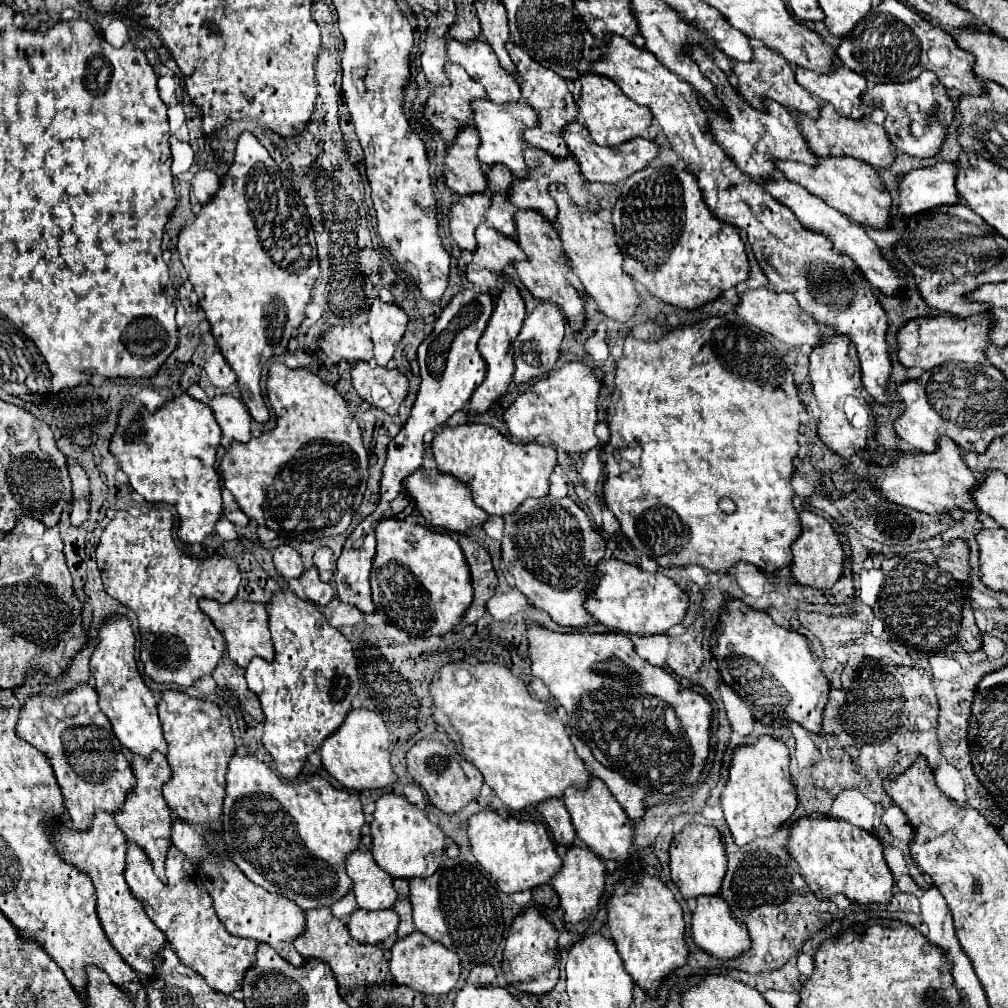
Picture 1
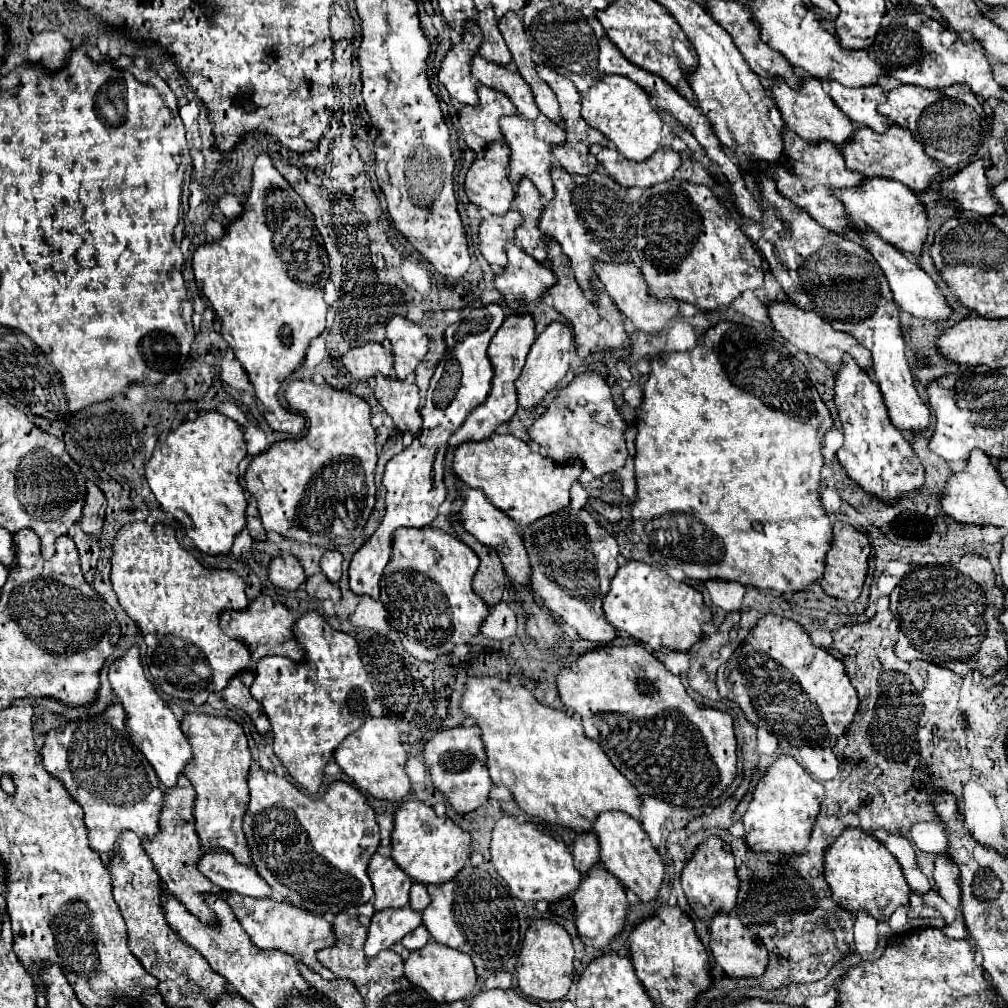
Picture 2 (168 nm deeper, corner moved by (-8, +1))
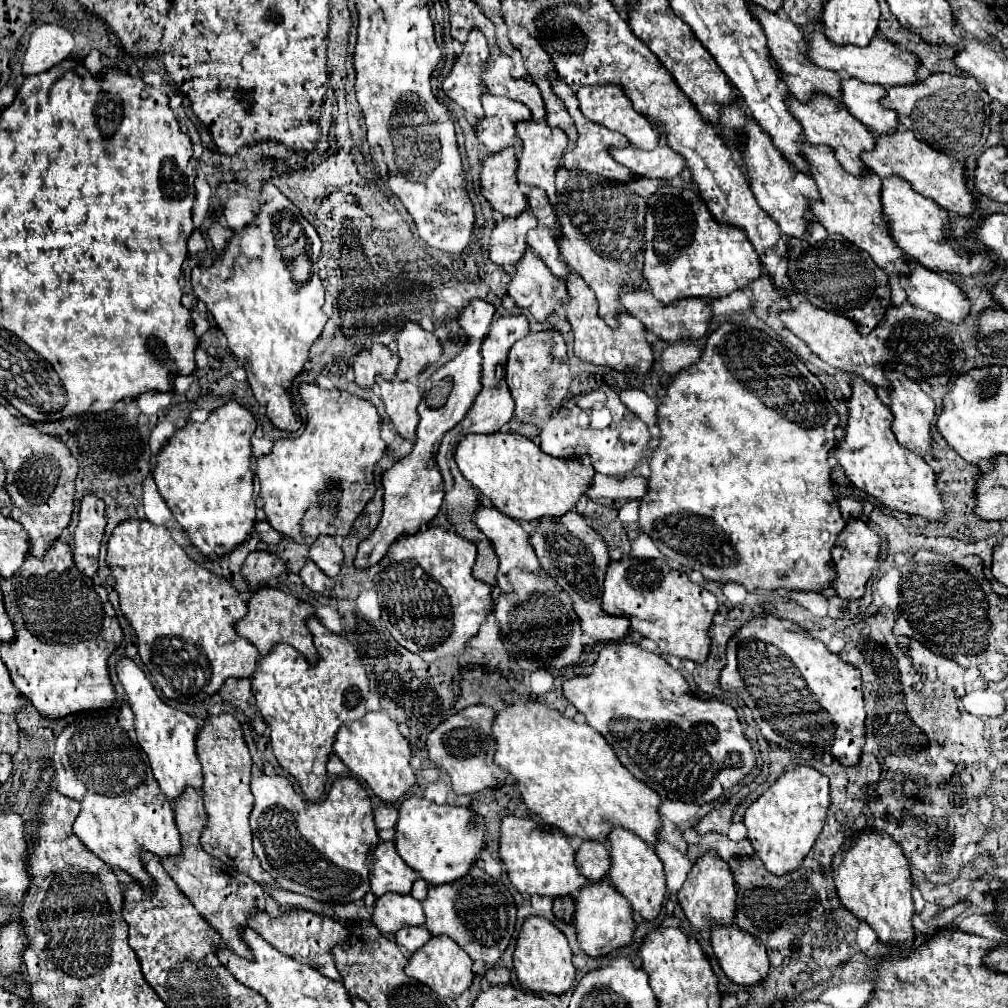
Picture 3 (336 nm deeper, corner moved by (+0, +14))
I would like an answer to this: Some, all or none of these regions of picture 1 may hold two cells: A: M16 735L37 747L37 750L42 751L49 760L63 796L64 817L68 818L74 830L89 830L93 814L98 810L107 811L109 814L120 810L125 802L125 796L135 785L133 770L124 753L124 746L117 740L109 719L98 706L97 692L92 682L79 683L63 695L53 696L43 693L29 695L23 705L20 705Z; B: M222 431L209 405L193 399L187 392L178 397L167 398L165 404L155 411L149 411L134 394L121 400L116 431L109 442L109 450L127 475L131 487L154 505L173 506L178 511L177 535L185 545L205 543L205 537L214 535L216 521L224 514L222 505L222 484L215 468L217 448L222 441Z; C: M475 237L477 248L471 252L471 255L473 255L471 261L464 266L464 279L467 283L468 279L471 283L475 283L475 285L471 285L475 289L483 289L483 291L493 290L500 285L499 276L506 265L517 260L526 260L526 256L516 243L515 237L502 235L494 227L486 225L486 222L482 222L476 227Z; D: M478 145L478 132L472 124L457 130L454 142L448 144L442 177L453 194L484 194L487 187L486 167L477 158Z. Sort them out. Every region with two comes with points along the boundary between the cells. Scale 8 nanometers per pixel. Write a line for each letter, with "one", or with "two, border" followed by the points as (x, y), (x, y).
A: one
B: one
C: one
D: one

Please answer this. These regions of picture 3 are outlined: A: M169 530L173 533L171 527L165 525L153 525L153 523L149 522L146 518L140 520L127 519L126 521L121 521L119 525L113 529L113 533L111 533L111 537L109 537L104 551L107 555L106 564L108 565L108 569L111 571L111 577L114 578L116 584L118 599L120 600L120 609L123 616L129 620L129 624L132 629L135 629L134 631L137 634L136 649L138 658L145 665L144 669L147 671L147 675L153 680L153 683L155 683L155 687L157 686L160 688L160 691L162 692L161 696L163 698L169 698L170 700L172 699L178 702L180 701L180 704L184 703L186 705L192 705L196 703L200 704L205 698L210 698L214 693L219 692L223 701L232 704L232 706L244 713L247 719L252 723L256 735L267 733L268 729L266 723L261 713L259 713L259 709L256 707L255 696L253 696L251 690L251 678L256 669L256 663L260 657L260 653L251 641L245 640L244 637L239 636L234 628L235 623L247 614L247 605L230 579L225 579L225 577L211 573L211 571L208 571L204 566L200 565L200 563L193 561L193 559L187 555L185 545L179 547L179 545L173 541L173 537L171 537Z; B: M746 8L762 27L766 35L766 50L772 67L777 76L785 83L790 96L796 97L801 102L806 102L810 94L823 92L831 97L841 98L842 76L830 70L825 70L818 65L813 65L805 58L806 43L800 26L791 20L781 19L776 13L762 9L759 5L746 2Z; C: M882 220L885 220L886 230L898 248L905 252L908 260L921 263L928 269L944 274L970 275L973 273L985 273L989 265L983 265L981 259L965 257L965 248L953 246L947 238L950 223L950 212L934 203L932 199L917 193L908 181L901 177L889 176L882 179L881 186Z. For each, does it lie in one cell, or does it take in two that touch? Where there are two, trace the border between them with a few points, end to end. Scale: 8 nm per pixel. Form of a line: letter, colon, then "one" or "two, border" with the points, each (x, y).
A: two, border (250, 678), (229, 677), (218, 691)
B: one
C: one

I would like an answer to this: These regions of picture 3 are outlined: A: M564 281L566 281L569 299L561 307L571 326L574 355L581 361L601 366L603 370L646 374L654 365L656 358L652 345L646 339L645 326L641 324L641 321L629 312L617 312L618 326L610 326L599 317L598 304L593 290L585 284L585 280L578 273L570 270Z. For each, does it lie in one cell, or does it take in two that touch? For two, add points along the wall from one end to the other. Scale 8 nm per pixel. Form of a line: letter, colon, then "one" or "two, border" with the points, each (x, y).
A: one

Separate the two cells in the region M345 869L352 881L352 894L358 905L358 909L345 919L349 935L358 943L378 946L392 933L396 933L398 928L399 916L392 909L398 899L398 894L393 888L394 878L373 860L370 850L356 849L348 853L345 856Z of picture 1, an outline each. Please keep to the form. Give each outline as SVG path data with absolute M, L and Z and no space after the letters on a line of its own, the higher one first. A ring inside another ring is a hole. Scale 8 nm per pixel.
M353 851L345 856L345 869L352 881L352 894L358 908L367 911L394 907L398 894L393 888L394 878L373 860L368 851Z
M358 908L345 920L352 939L358 943L378 946L397 932L399 916L392 908L375 911Z

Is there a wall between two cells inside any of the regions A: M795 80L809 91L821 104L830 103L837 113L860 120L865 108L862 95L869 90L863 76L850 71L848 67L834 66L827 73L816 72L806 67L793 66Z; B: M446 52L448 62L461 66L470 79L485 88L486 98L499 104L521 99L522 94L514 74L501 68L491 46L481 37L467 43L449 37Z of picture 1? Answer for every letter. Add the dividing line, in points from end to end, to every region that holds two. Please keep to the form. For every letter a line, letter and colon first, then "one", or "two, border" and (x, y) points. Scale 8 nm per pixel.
A: one
B: one

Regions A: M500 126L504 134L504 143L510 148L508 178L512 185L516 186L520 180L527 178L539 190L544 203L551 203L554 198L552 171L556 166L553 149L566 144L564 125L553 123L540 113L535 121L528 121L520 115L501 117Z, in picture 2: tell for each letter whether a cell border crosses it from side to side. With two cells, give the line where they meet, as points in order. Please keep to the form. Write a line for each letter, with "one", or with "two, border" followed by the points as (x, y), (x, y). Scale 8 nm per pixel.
A: one

